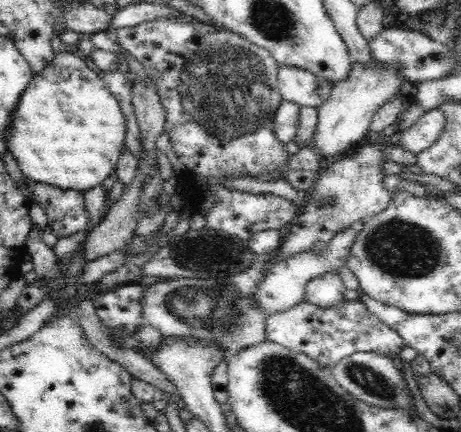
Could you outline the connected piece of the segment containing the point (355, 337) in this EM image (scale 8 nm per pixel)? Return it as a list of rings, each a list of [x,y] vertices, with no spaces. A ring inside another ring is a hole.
[[[360,299],[344,300],[328,307],[304,301],[285,312],[269,315],[264,333],[270,341],[305,353],[316,363],[330,368],[353,353],[372,352],[392,357],[405,347],[401,335],[381,322]]]

